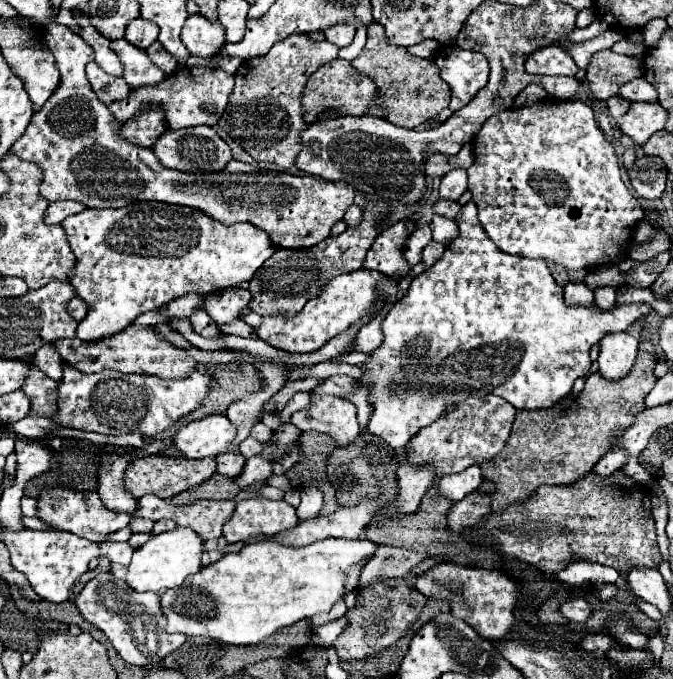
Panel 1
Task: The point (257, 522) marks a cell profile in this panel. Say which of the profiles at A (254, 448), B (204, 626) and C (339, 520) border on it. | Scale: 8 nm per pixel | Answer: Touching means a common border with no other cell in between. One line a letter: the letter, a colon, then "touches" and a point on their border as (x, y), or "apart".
A: apart
B: touches (259, 539)
C: touches (286, 530)

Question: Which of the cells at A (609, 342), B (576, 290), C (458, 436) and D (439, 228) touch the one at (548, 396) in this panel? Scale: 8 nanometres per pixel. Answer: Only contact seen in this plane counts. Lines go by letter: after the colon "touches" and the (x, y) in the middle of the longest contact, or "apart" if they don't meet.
A: touches (609, 333)
B: touches (571, 305)
C: touches (457, 406)
D: touches (458, 232)

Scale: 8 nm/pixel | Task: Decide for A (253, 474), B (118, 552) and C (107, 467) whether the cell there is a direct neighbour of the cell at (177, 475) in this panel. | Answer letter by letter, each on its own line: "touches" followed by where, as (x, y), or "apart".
A: apart
B: apart
C: touches (125, 485)

